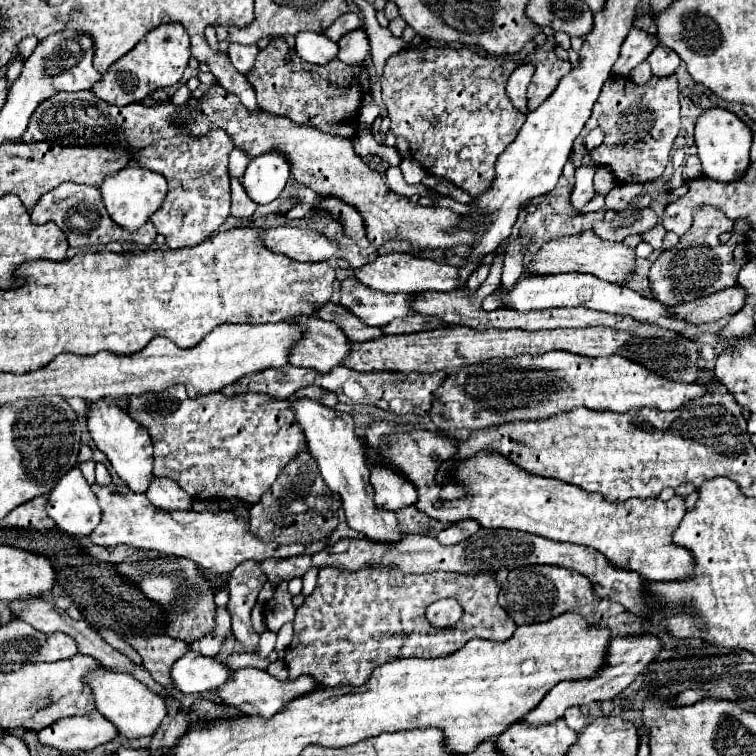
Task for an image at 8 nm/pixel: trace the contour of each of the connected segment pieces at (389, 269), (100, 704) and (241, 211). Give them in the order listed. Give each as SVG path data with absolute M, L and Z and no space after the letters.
M389 253L377 257L373 263L365 263L361 269L353 269L353 277L363 285L385 293L411 293L411 291L453 291L459 287L459 271L451 265L441 265L433 259L415 257L409 253Z
M99 667L97 671L85 675L85 683L91 687L95 697L95 707L119 729L121 737L137 739L151 737L159 723L167 717L167 705L161 695L153 693L147 685L141 685L133 675L119 673L109 667Z
M233 179L231 183L231 195L233 195L233 205L231 205L231 215L233 217L253 217L253 213L257 211L257 205L251 203L251 199L247 199L247 193L243 191L243 185L239 179Z

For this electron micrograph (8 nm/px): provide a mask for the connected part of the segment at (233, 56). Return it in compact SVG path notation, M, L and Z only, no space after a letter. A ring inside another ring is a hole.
M229 43L227 55L231 59L231 63L235 65L237 71L249 71L249 67L253 67L255 63L255 55L257 55L257 47L255 45L239 45L239 43Z

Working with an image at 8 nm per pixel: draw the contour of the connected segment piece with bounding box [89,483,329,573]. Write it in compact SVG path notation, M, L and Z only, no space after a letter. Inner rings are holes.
M93 485L91 487L101 509L103 519L99 527L89 535L93 543L115 547L129 545L137 549L159 551L167 555L177 555L195 561L199 567L211 573L231 573L239 563L247 559L265 561L265 559L287 559L295 555L311 555L329 545L329 537L323 537L313 543L287 543L279 545L273 541L261 541L249 531L249 521L243 521L231 511L211 513L211 511L161 511L153 507L149 499L141 493L133 493L127 485Z

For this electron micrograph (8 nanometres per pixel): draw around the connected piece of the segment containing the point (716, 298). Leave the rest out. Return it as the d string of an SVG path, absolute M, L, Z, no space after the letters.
M729 287L725 291L717 291L705 299L695 299L693 303L679 303L669 307L673 315L681 315L681 319L689 319L689 325L705 325L717 319L735 315L745 303L745 291L737 287Z

